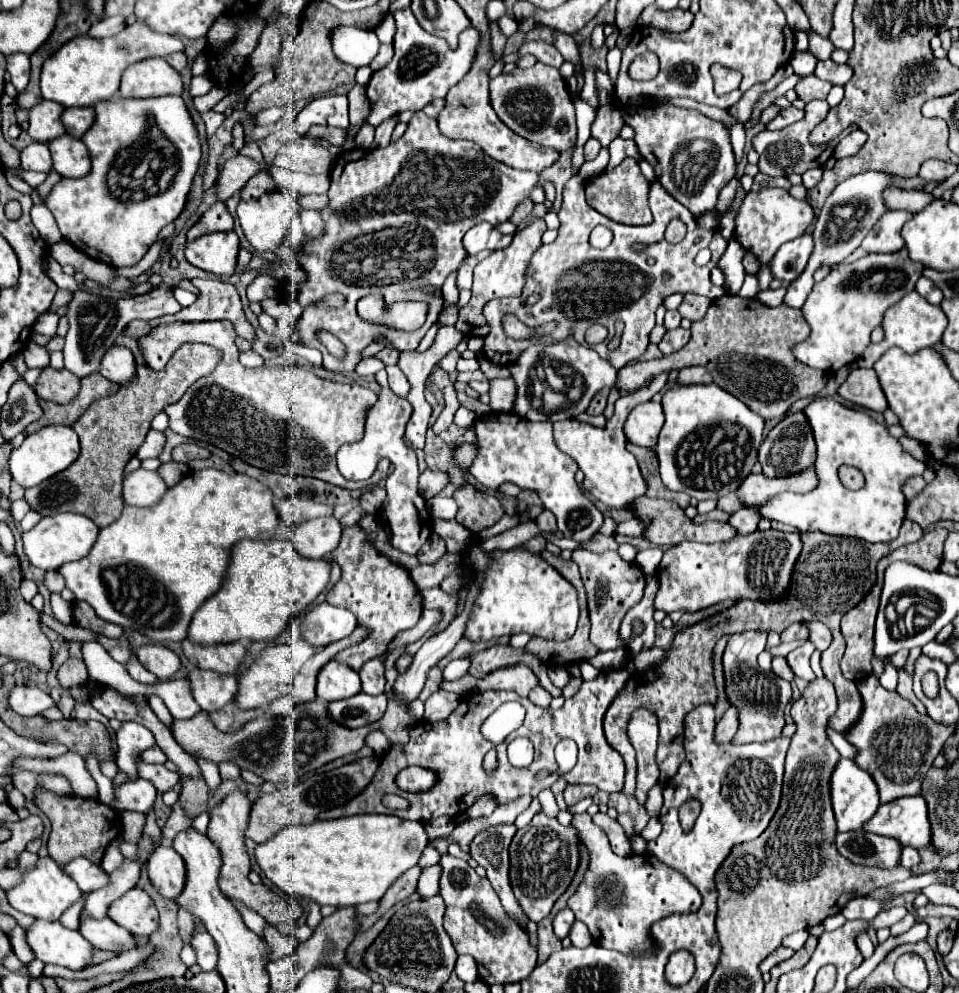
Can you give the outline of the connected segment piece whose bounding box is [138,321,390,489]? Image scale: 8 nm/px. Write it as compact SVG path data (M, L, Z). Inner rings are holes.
M176 321L158 325L152 333L140 337L138 345L150 369L164 369L174 351L188 341L218 347L224 357L218 367L198 379L178 403L164 409L170 417L172 431L212 443L248 465L282 475L308 475L344 489L366 489L386 479L390 467L386 458L378 463L370 479L356 483L344 479L336 467L336 451L344 443L362 439L366 407L372 407L378 397L374 391L354 381L336 383L322 379L298 365L246 369L238 361L238 347L234 343L236 331L230 321Z

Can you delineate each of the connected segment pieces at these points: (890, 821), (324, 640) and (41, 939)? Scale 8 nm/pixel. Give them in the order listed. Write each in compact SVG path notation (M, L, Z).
M904 797L878 807L864 831L898 839L906 847L922 849L932 845L932 831L924 797Z
M322 603L302 617L302 637L314 647L326 647L328 643L348 637L356 629L356 617L342 607Z
M38 919L26 931L28 945L44 963L54 963L80 971L92 963L92 945L78 931L62 927L58 921Z

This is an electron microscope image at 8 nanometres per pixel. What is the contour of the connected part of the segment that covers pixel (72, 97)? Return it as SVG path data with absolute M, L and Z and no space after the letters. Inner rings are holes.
M134 23L132 27L126 27L118 35L106 39L92 39L88 35L80 35L62 45L54 55L44 61L40 73L42 97L56 101L64 107L94 107L100 101L116 97L120 77L132 63L182 51L184 43L178 37L154 33L144 23Z

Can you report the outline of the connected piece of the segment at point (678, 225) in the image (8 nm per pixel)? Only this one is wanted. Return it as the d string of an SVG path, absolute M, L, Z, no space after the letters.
M675 219L671 221L665 231L665 239L670 243L679 243L684 239L686 226L682 221Z

